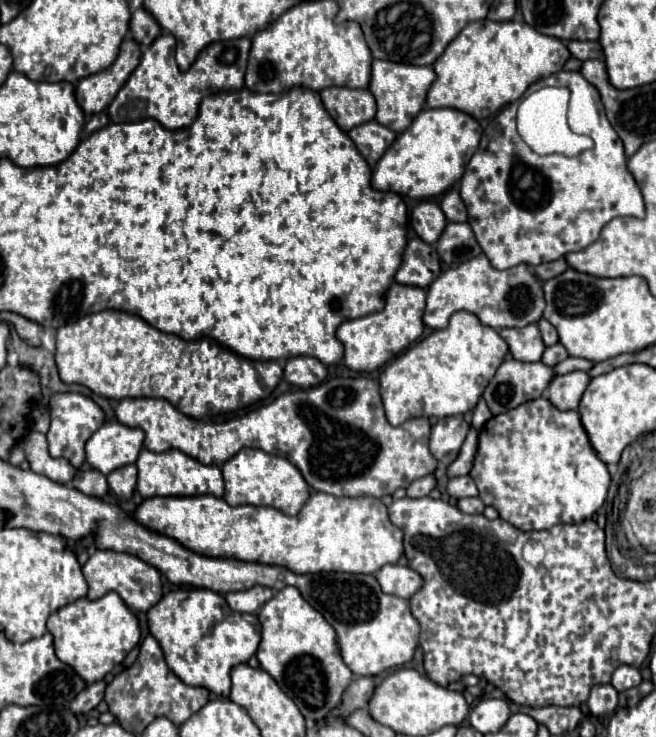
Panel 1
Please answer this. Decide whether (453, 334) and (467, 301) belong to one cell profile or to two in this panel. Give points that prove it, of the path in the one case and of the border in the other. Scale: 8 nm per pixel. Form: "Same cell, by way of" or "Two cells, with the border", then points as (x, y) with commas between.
Two cells, with the border (434, 330), (445, 329), (449, 325), (452, 315), (460, 311), (474, 313), (484, 325), (499, 330)

